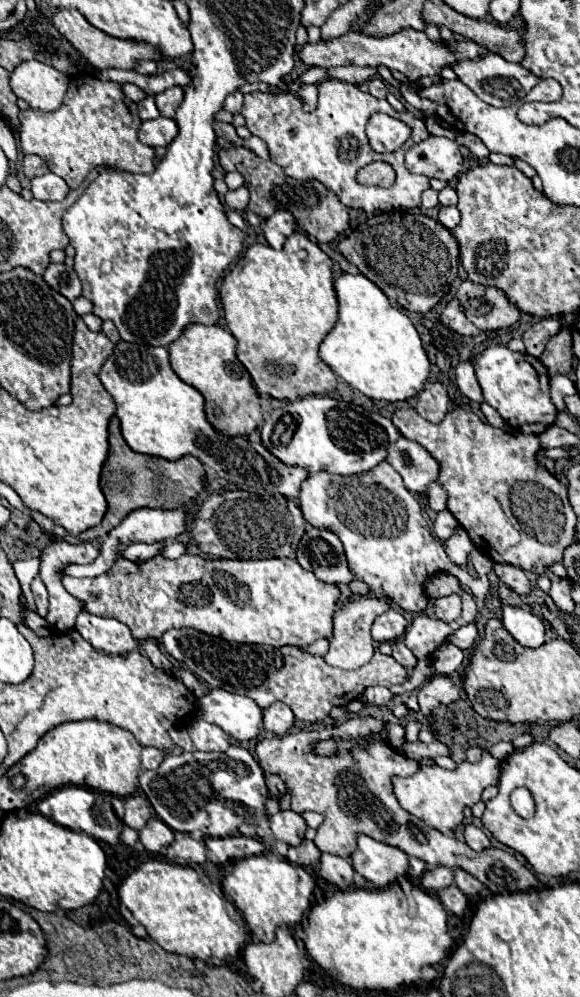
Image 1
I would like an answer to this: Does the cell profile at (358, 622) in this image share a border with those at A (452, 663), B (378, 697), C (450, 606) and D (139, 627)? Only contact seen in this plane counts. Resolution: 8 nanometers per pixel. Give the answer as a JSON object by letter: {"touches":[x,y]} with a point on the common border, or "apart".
{"A":"apart","B":"apart","C":"apart","D":{"touches":[332,621]}}

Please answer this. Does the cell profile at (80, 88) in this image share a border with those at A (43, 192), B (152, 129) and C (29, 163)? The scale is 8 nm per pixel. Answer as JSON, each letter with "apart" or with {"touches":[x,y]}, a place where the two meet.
{"A":{"touches":[61,177]},"B":{"touches":[140,141]},"C":{"touches":[41,158]}}

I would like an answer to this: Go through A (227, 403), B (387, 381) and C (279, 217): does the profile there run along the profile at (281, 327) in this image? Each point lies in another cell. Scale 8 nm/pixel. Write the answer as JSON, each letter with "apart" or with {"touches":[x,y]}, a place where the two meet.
{"A":{"touches":[239,359]},"B":{"touches":[330,331]},"C":{"touches":[282,246]}}

